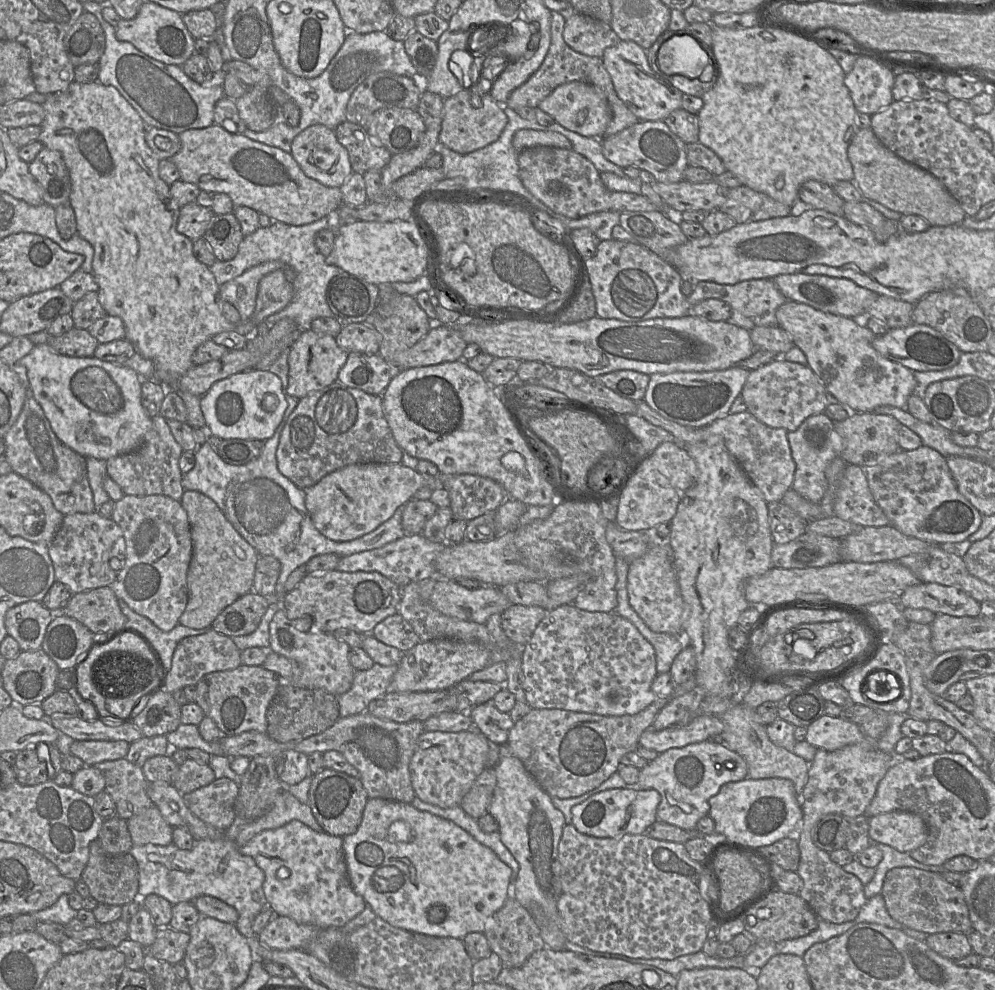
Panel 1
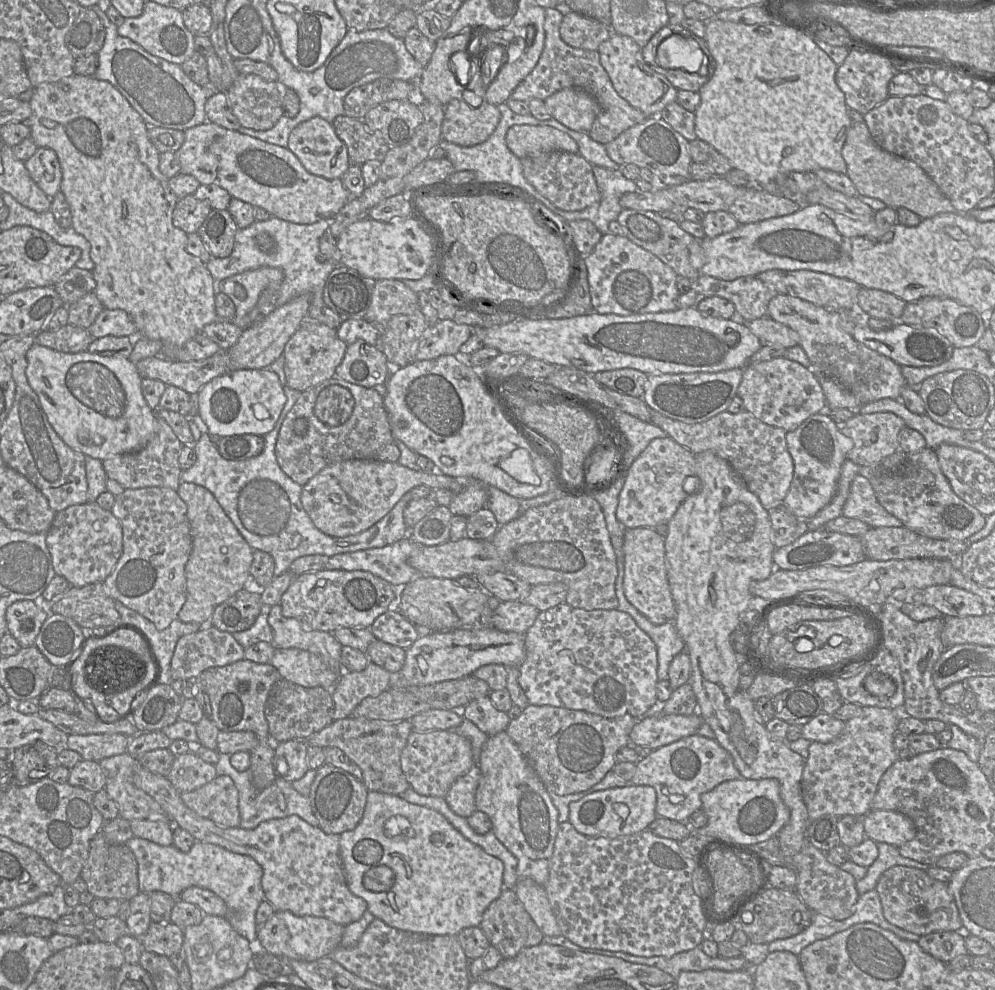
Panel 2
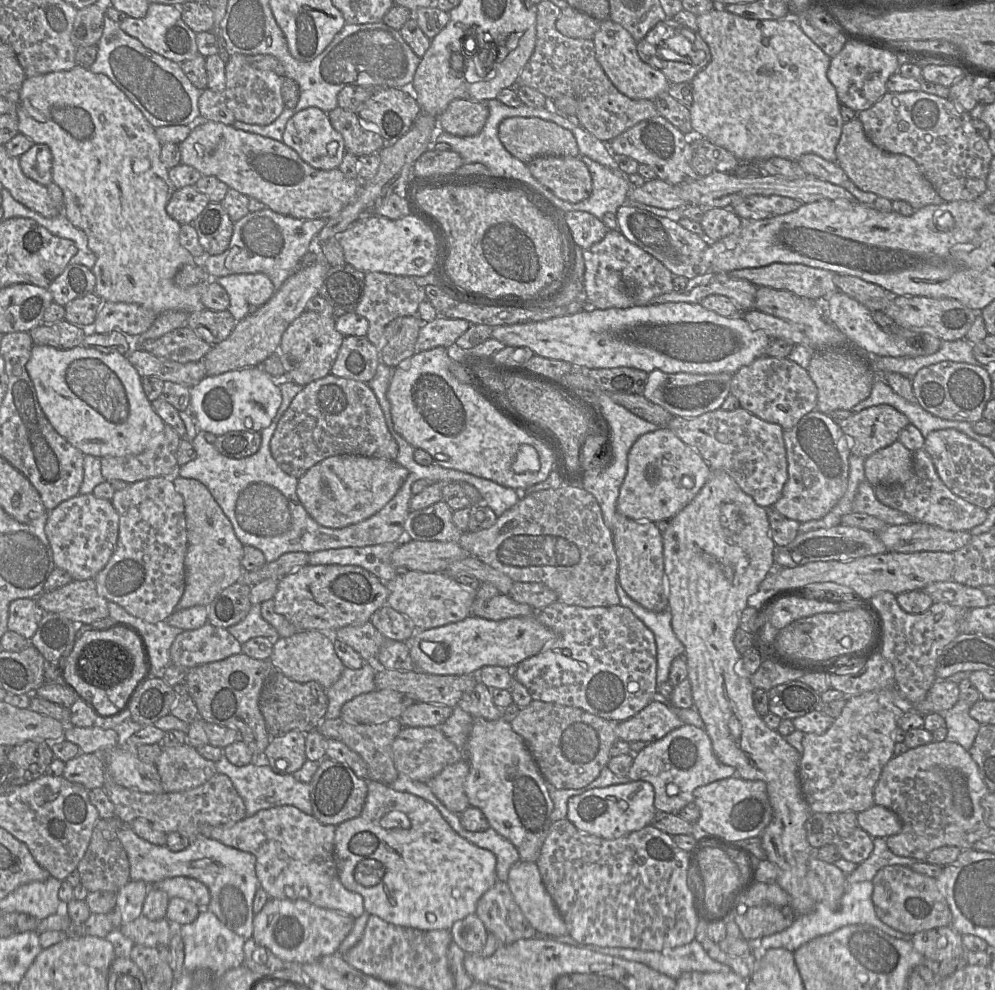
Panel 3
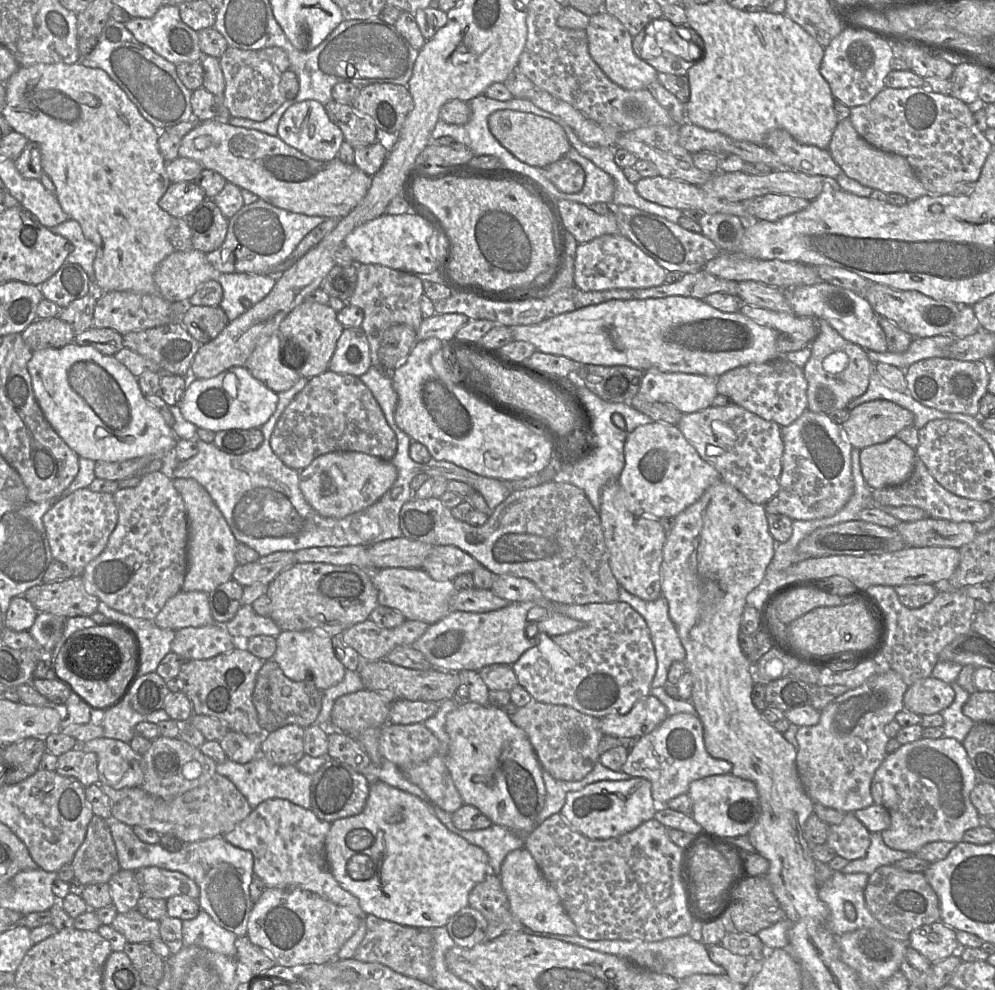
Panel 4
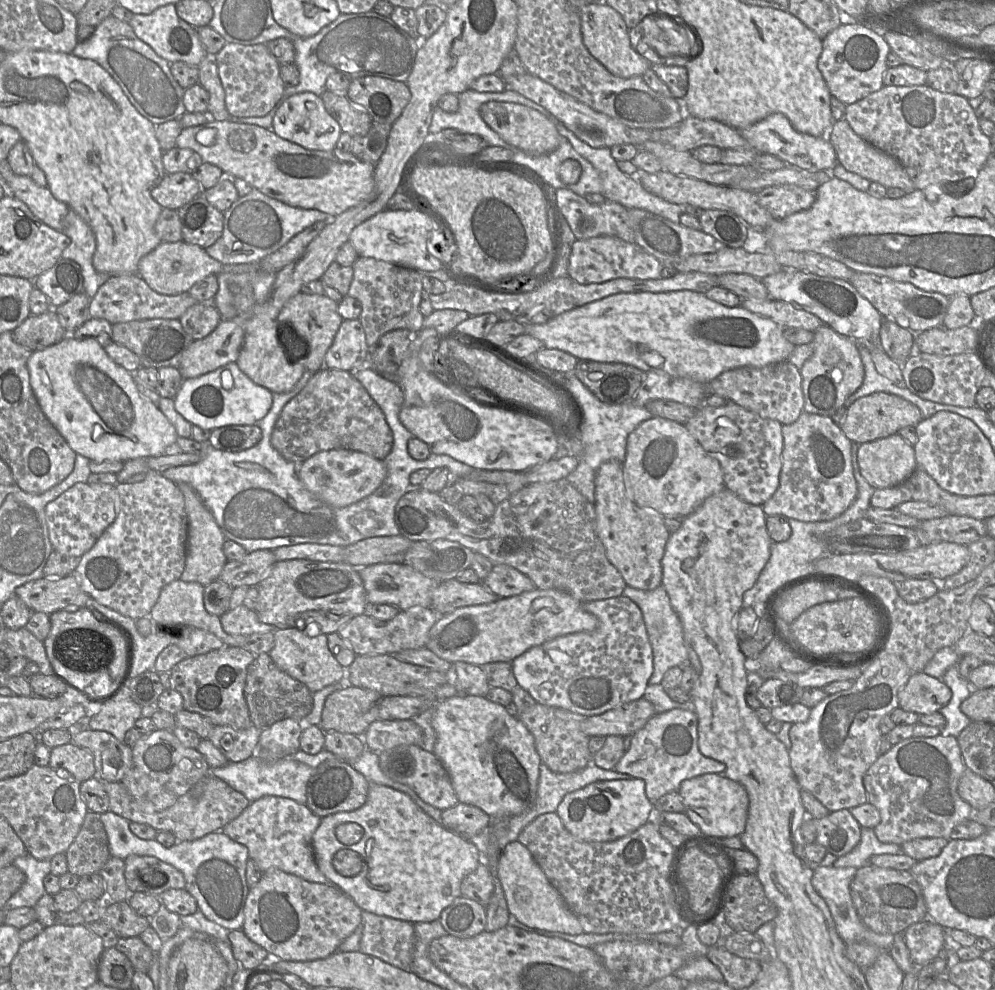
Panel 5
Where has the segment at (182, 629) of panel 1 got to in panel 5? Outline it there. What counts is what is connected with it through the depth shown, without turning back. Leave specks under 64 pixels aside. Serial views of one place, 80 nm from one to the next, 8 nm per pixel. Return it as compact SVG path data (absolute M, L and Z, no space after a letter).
M92 597L89 599L90 607L96 608L108 620L124 627L131 635L132 649L127 678L134 678L145 671L154 669L158 655L174 643L174 637L176 637L173 634L174 629L161 628L148 636L143 636L137 630L135 619L118 613Z

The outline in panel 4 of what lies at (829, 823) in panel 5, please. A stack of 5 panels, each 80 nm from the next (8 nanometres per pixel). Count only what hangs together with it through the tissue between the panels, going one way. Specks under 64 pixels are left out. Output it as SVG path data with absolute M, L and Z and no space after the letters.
M846 813L840 824L829 826L826 844L838 856L852 861L866 855L871 843L870 834L854 813Z

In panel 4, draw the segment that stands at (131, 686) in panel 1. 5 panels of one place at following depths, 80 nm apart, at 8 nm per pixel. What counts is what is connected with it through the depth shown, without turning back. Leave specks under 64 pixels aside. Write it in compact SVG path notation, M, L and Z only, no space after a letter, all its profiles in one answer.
M75 616L66 619L62 638L51 653L55 673L73 692L77 693L95 710L108 710L120 701L137 675L139 647L131 629L117 623L97 624L90 616Z

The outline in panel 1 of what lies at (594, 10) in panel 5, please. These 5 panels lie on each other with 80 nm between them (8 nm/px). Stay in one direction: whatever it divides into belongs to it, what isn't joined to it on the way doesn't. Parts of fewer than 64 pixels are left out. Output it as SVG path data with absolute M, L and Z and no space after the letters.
M621 40L617 45L608 47L602 62L616 94L640 121L664 120L672 111L682 108L683 93L653 71L646 51L635 42Z

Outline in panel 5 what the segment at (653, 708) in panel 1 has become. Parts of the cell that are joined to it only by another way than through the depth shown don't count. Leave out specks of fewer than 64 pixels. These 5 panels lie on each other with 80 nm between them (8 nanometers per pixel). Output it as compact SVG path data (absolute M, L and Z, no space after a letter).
M536 703L528 710L518 713L517 718L533 735L541 761L553 772L576 772L585 768L593 758L589 750L590 736L581 729L581 724L585 719L584 715Z

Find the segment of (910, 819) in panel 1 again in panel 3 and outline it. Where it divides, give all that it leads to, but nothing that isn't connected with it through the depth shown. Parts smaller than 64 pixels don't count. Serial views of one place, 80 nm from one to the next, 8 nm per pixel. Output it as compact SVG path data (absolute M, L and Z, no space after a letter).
M874 804L868 810L857 813L858 825L872 838L887 838L900 833L902 823L890 809Z

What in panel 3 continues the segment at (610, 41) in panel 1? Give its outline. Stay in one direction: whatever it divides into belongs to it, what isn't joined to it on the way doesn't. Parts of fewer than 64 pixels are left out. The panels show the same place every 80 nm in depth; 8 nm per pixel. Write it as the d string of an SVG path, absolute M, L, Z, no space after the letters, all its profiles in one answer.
M571 6L562 10L556 21L557 30L566 37L593 40L599 30L599 21Z

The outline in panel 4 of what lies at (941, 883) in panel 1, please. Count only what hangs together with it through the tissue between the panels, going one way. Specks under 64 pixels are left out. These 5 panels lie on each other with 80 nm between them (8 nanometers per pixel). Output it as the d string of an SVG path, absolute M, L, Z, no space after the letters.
M881 866L868 877L864 892L866 905L883 926L909 935L915 929L940 921L939 899L924 873L911 873L895 866Z

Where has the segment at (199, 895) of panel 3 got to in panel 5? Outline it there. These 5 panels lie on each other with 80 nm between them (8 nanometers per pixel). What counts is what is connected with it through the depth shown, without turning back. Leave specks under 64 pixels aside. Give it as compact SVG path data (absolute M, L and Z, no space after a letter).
M132 854L124 860L125 879L131 892L159 897L169 889L185 889L184 875L171 864L154 856Z

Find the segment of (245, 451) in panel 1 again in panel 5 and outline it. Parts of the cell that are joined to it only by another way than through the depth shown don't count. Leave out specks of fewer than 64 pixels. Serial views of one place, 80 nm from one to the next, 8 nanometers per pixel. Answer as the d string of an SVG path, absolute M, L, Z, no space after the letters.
M227 425L213 429L208 439L215 449L240 452L259 443L261 429L256 425Z

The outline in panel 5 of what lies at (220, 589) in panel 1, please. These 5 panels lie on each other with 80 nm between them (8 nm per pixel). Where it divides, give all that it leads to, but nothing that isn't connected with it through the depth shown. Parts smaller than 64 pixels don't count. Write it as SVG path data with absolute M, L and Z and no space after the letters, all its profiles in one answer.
M180 482L176 484L184 496L188 517L186 565L180 579L186 582L198 582L203 586L207 586L219 578L223 567L228 561L223 551L226 537L213 514L204 505L196 491L187 483Z

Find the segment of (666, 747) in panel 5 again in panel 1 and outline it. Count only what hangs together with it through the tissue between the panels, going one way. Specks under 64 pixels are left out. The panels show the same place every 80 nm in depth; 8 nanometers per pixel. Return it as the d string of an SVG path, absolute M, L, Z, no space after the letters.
M707 740L681 748L671 748L640 770L637 784L629 784L636 790L654 789L661 795L657 819L684 830L695 830L697 822L709 815L709 799L729 782L747 779L748 766L738 753L722 743Z

